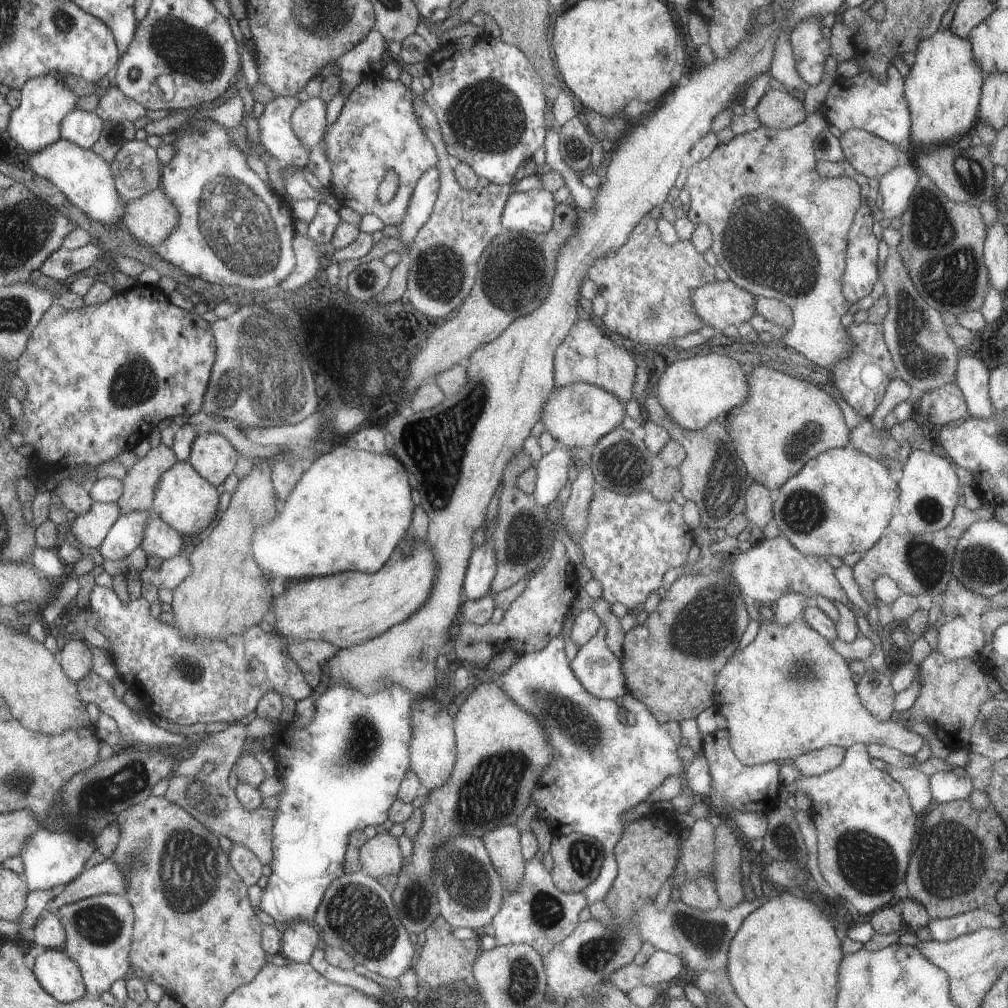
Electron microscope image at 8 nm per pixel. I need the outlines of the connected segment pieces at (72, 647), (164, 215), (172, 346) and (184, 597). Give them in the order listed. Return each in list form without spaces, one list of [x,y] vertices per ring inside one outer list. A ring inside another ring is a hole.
[[[81,637],[67,639],[64,648],[59,652],[59,664],[66,670],[72,681],[78,682],[92,672],[92,654]]]
[[[161,188],[152,190],[139,200],[127,203],[120,222],[136,240],[154,249],[168,240],[179,226],[181,213],[170,197]]]
[[[129,285],[125,291],[116,293],[113,298],[98,306],[85,305],[71,310],[54,305],[40,320],[39,327],[34,328],[27,349],[18,360],[17,375],[26,384],[27,394],[23,402],[24,414],[20,420],[15,420],[16,430],[24,436],[24,443],[33,447],[34,453],[30,458],[33,461],[37,459],[37,467],[42,466],[47,473],[53,472],[49,475],[49,480],[56,476],[57,470],[61,468],[86,466],[86,464],[98,467],[111,462],[124,451],[133,451],[142,440],[149,438],[152,430],[163,420],[174,419],[176,416],[192,417],[196,412],[202,411],[203,400],[210,386],[211,372],[217,359],[218,350],[215,346],[214,334],[210,330],[210,323],[194,311],[177,308],[169,302],[169,298],[159,288],[153,288],[151,285]]]
[[[266,458],[259,459],[249,470],[248,475],[245,478],[242,478],[239,482],[238,488],[233,492],[230,500],[230,506],[228,506],[228,510],[222,513],[217,521],[216,526],[212,529],[212,532],[208,534],[208,536],[202,537],[203,540],[195,546],[193,552],[188,555],[188,560],[190,562],[190,566],[192,566],[192,575],[188,576],[173,592],[174,592],[174,600],[171,606],[171,613],[174,616],[174,625],[176,628],[180,628],[184,633],[187,634],[188,637],[191,637],[192,640],[194,638],[226,638],[226,636],[240,634],[240,632],[247,631],[248,628],[253,628],[259,626],[260,623],[266,618],[266,614],[268,614],[268,606],[274,600],[274,586],[272,585],[271,578],[263,572],[260,568],[258,562],[255,560],[254,556],[254,535],[257,527],[260,527],[260,524],[264,524],[264,522],[268,522],[268,520],[272,520],[274,518],[274,514],[276,514],[278,510],[277,502],[277,490],[274,485],[273,474],[271,472],[270,464],[268,464]]]

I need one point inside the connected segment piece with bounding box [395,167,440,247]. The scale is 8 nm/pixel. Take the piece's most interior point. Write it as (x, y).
(422, 202)

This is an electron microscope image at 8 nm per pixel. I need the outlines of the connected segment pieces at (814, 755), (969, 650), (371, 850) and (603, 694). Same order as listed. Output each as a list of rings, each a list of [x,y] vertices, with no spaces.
[[[828,746],[816,751],[808,752],[794,759],[794,766],[801,775],[820,775],[833,770],[842,764],[846,749]]]
[[[963,617],[947,620],[938,628],[938,647],[936,651],[948,660],[964,658],[976,659],[983,655],[987,647],[984,632]]]
[[[385,830],[368,839],[360,849],[361,870],[379,881],[384,876],[400,874],[402,862],[406,859],[402,858],[398,840]]]
[[[602,622],[598,633],[579,648],[570,664],[587,692],[598,699],[615,701],[627,694],[628,688],[624,684],[620,660],[606,646],[606,632]]]

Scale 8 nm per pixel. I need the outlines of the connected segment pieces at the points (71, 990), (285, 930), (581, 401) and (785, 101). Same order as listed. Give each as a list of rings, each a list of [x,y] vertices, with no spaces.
[[[47,949],[36,958],[32,972],[42,988],[60,1003],[75,1002],[87,997],[82,970],[63,950]]]
[[[303,919],[282,926],[281,955],[294,963],[309,963],[316,952],[320,934]]]
[[[575,383],[568,387],[559,388],[556,396],[548,399],[544,408],[540,428],[550,430],[554,438],[563,447],[593,448],[604,436],[607,436],[624,421],[624,408],[620,398],[604,388],[589,383]]]
[[[783,89],[766,92],[753,113],[762,126],[772,129],[793,128],[807,119],[803,102]]]

